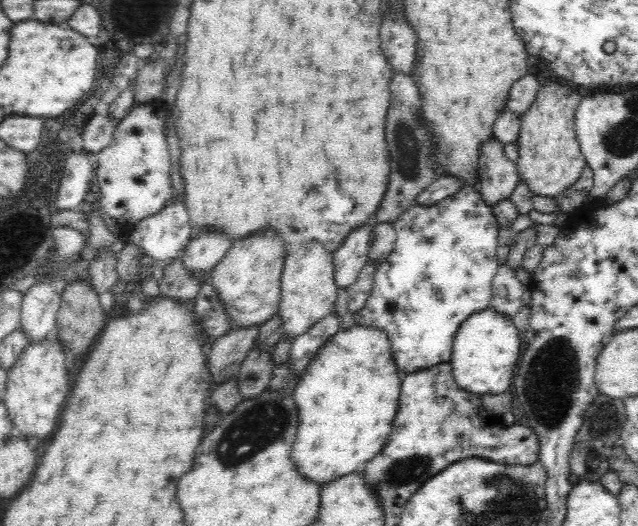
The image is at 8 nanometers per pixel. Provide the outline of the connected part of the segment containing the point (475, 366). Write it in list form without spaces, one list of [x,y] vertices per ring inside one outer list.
[[[492,307],[470,315],[462,323],[453,341],[450,363],[457,385],[462,387],[462,390],[476,395],[498,395],[512,390],[521,353],[521,336],[512,318]]]

